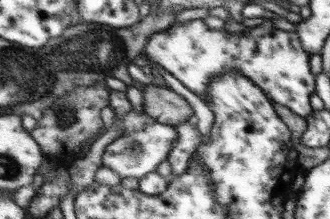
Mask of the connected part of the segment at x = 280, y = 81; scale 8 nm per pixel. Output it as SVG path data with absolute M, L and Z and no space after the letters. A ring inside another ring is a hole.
M264 19L260 25L248 27L243 32L208 29L202 20L173 23L149 36L143 54L178 79L202 102L205 102L208 86L214 78L220 73L236 71L265 91L272 102L289 108L296 116L304 118L313 111L308 104L308 96L314 92L314 76L308 70L308 56L304 54L295 31L282 31L270 20Z

